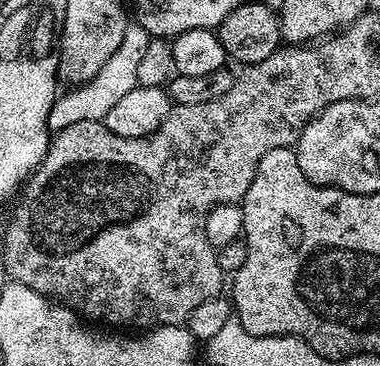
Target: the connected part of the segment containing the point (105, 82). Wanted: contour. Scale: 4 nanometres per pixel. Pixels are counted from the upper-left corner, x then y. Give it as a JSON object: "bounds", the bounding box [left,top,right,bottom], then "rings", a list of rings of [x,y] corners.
{"bounds":[47,25,149,133],"rings":[[[128,25],[125,35],[119,48],[105,65],[101,65],[101,71],[93,81],[83,84],[82,87],[71,87],[67,92],[60,94],[53,106],[49,109],[49,121],[47,122],[48,132],[54,133],[61,129],[69,129],[69,125],[77,125],[77,121],[103,120],[117,105],[120,97],[125,97],[129,89],[139,86],[137,81],[137,68],[141,61],[141,56],[145,53],[145,45],[149,36],[144,27],[138,25]]]}

